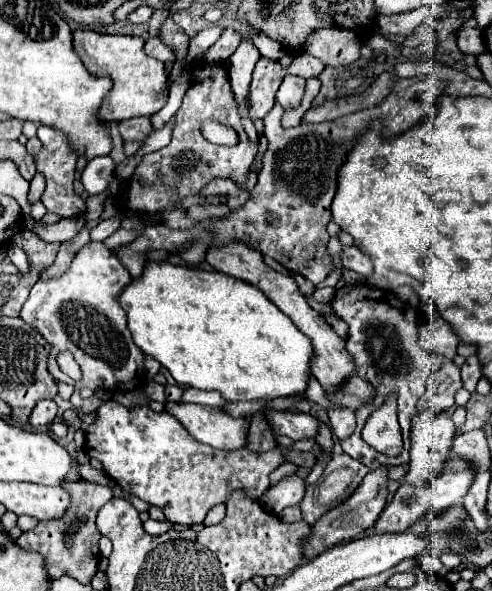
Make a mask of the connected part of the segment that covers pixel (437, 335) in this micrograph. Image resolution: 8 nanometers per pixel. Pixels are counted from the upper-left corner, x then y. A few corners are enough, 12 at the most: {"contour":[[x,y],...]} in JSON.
{"contour":[[442,318],[422,324],[418,340],[426,352],[450,360],[458,336]]}

